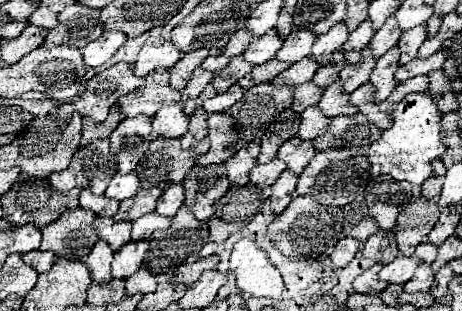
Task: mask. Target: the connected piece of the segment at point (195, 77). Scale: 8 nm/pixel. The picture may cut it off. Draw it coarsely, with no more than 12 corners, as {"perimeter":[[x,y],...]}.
{"perimeter":[[197,67],[183,89],[187,115],[195,111],[195,97],[213,79],[213,73]]}

